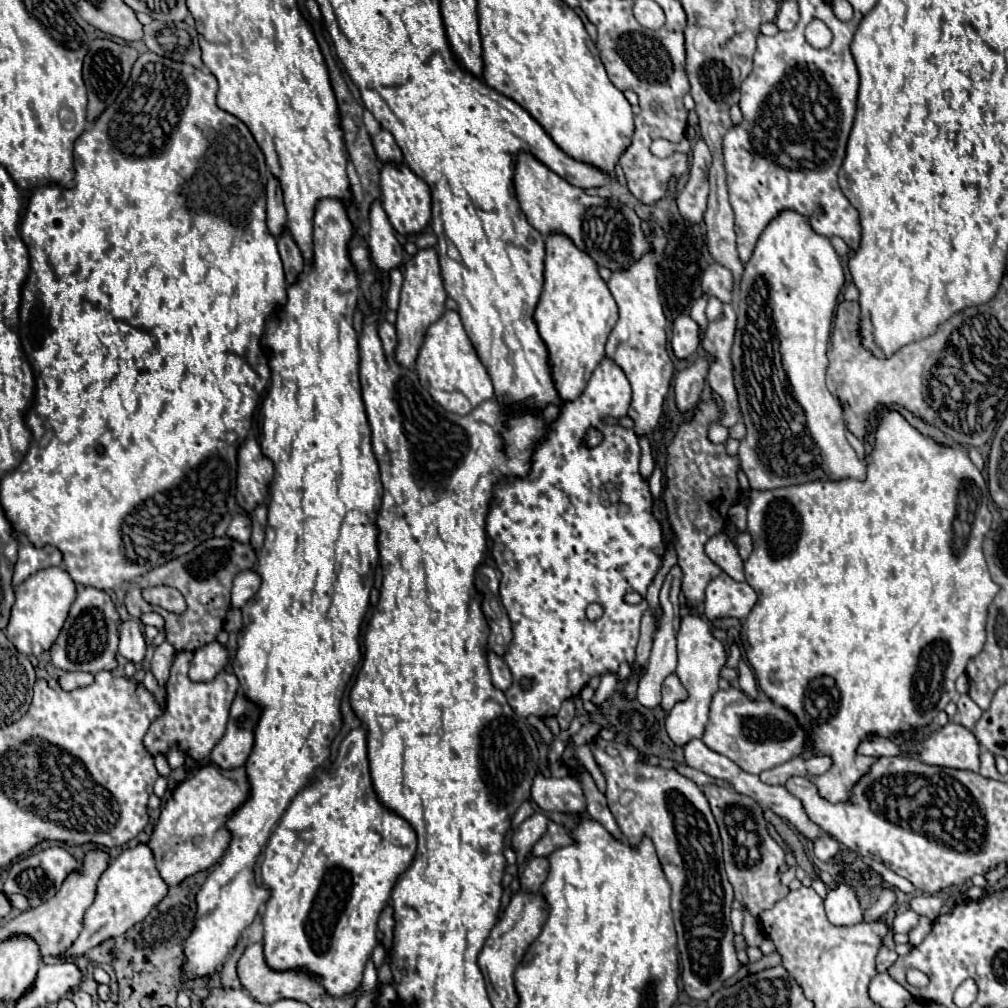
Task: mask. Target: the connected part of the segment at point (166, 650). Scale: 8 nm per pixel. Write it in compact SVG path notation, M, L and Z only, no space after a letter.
M164 641L162 645L156 647L154 651L154 657L152 657L152 673L156 675L158 683L160 685L166 685L168 681L168 673L170 673L170 667L172 667L172 661L174 661L174 647Z

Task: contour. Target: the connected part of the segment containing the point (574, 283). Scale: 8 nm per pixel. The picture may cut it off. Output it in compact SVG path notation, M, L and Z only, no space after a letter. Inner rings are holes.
M564 235L546 237L544 289L534 309L534 323L548 349L552 381L562 403L574 401L584 391L592 371L604 359L606 339L618 321L618 307L598 275L596 263Z

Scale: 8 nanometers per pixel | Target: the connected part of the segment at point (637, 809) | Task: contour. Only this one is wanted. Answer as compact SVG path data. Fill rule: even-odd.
M596 739L590 747L606 777L608 807L624 839L632 847L638 847L644 837L650 837L656 847L664 875L672 885L672 911L684 991L692 999L706 1001L740 969L730 923L734 891L722 865L722 841L710 805L694 781L672 769L648 765L642 761L642 753L636 747L611 741L604 751L602 739ZM624 791L634 791L634 799L628 805L620 803Z

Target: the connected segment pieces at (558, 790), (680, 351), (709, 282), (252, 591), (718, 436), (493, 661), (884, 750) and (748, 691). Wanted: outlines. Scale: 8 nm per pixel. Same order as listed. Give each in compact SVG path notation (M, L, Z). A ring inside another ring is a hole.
M536 775L532 783L532 799L536 805L562 805L560 809L566 813L582 811L586 807L582 785L572 775L566 775L562 779L546 779L542 775Z
M678 315L674 319L670 345L672 345L672 353L678 359L686 359L696 353L696 349L700 345L700 333L698 333L698 325L694 323L692 317Z
M712 263L702 275L702 289L706 295L718 297L722 303L734 303L732 271L718 265L718 263Z
M256 569L240 571L232 587L232 607L242 607L248 599L252 599L258 593L258 587L260 587L260 575L256 573Z
M710 423L710 427L708 427L708 439L712 443L724 443L728 439L728 429L724 425L720 425L720 423Z
M490 651L490 653L488 653L488 665L490 665L490 673L492 673L492 683L494 683L498 689L506 691L506 689L512 685L512 673L510 673L508 665L504 663L504 659L498 657L498 655L494 655L494 653Z
M872 737L872 739L866 739L858 751L862 755L872 755L872 757L890 757L890 755L902 753L902 747L898 747L898 743L888 741L884 737Z
M743 658L739 661L738 670L740 689L751 699L758 699L758 687L756 687L755 675L750 666L745 664Z

